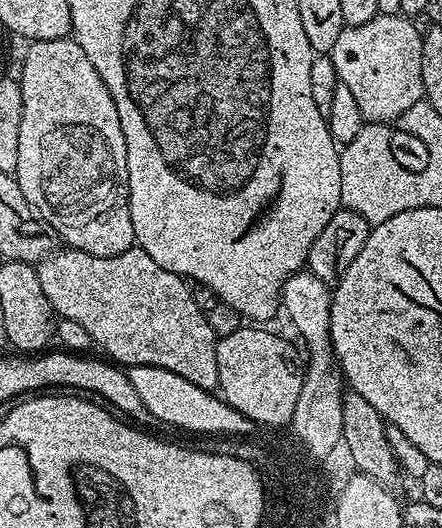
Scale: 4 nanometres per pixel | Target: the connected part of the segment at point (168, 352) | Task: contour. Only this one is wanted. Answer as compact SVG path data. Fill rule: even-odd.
M139 246L129 248L117 257L97 257L74 249L57 249L37 265L41 290L49 297L49 305L59 319L78 321L89 333L92 344L100 347L108 360L124 368L159 366L191 381L201 389L214 392L219 385L217 377L217 345L219 339L209 329L205 313L193 301L192 284L169 269L161 269L149 253Z

